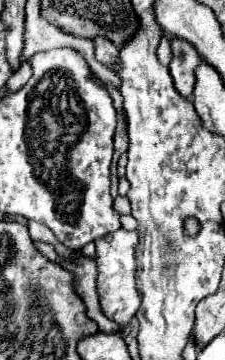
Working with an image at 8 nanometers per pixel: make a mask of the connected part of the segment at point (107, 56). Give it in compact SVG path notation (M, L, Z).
M93 38L93 44L95 44L95 58L101 62L101 64L109 64L111 66L111 62L115 62L113 60L113 56L117 56L117 48L115 48L115 44L111 44L111 40L103 40L103 38Z

